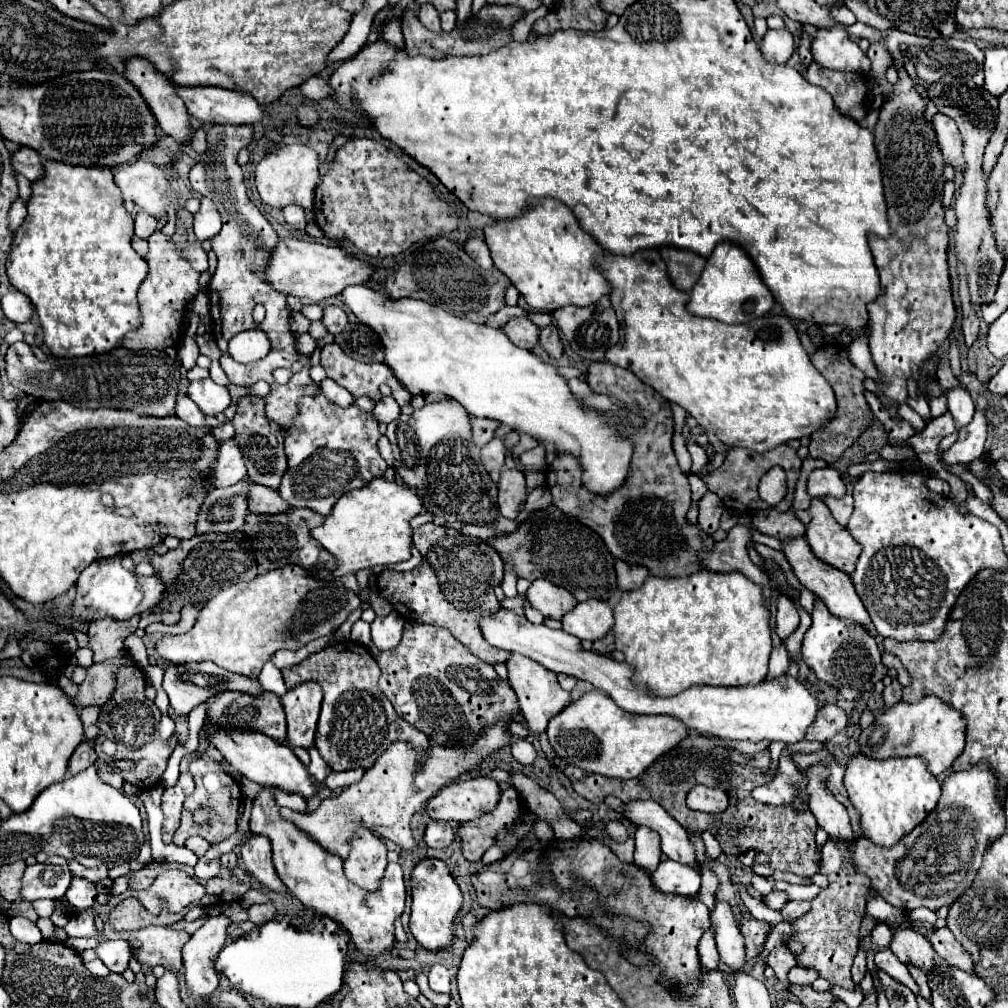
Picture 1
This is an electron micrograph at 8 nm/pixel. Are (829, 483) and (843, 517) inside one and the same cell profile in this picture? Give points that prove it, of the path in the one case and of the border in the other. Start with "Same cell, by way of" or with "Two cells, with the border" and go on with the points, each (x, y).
Two cells, with the border (823, 499), (824, 497), (842, 498), (843, 496), (846, 496), (846, 494)

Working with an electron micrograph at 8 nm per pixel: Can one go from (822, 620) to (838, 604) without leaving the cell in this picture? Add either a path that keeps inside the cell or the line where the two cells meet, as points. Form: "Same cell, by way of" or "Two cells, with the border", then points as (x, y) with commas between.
Two cells, with the border (814, 597), (821, 599), (833, 616), (850, 619), (850, 621), (855, 621), (858, 625), (868, 629)

